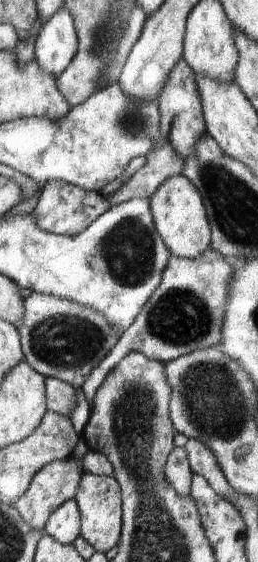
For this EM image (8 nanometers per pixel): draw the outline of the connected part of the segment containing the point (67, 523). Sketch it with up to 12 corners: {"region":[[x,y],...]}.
{"region":[[75,499],[49,517],[44,530],[61,544],[80,537]]}

